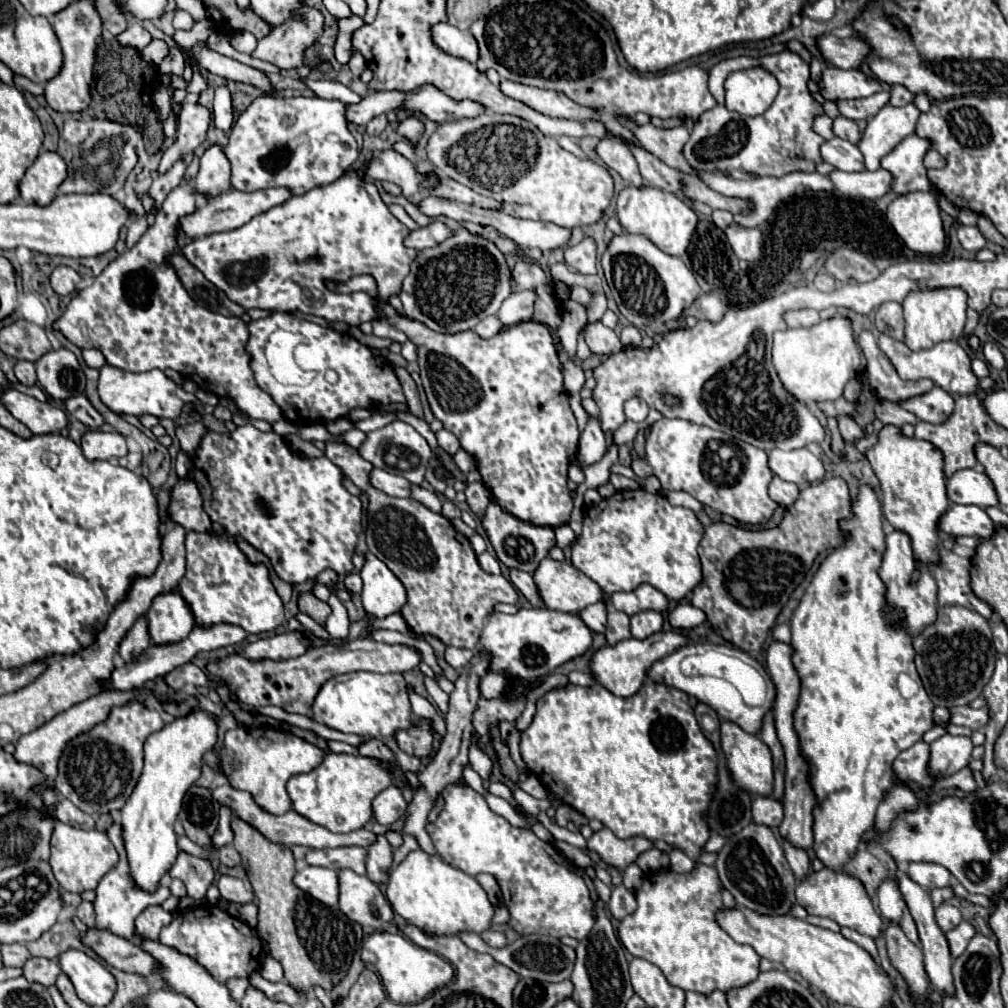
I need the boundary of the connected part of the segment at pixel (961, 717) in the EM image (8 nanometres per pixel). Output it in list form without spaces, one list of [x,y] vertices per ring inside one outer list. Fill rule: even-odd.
[[[957,706],[957,708],[951,708],[949,712],[951,712],[953,724],[965,726],[965,728],[971,728],[971,730],[979,730],[989,722],[989,710],[987,708],[973,710],[969,706]]]

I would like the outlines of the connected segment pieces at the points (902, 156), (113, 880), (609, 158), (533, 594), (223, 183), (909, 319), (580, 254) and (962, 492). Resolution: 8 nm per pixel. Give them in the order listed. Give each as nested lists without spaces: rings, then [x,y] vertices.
[[[917,134],[905,138],[891,154],[887,154],[881,162],[881,168],[889,170],[893,174],[893,186],[891,190],[895,194],[907,194],[907,192],[929,192],[931,182],[925,174],[923,158],[931,150],[931,140],[921,138]]]
[[[113,824],[107,830],[107,836],[111,838],[111,842],[115,844],[117,852],[119,852],[119,864],[103,876],[103,880],[97,886],[97,900],[95,900],[95,914],[97,914],[97,928],[99,930],[107,930],[111,934],[117,934],[125,940],[133,940],[135,938],[135,918],[151,904],[161,904],[163,900],[169,898],[169,888],[157,890],[157,894],[145,894],[143,890],[133,890],[133,886],[129,886],[129,864],[125,862],[125,852],[121,850],[121,826]]]
[[[603,138],[603,140],[597,144],[597,154],[599,154],[599,158],[601,158],[609,168],[617,170],[625,182],[629,182],[629,184],[635,186],[635,188],[645,186],[645,184],[643,184],[643,178],[641,178],[641,174],[639,174],[637,162],[635,162],[631,150],[629,150],[625,144]]]
[[[511,570],[511,584],[529,600],[529,604],[533,608],[547,608],[531,574],[525,574],[525,572],[519,572],[519,570]]]
[[[211,146],[203,158],[201,158],[201,168],[197,178],[193,180],[195,192],[203,200],[211,200],[213,196],[219,196],[221,192],[227,192],[231,188],[229,184],[231,178],[231,168],[229,160],[225,158],[221,146]]]
[[[943,288],[943,290],[919,290],[905,298],[903,316],[905,316],[905,344],[913,350],[933,348],[945,340],[959,340],[965,326],[967,312],[967,294],[961,288]]]
[[[591,236],[583,238],[577,246],[564,249],[564,258],[570,267],[583,274],[594,274],[597,271],[597,244]]]
[[[959,470],[947,480],[947,498],[955,504],[973,504],[979,508],[997,506],[997,494],[987,474],[977,470]]]

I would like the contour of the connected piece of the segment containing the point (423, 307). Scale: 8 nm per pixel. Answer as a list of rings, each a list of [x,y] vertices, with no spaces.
[[[457,230],[435,248],[421,250],[403,280],[401,302],[405,316],[423,322],[439,334],[459,334],[473,330],[483,318],[497,314],[501,302],[511,294],[509,264],[493,242]]]

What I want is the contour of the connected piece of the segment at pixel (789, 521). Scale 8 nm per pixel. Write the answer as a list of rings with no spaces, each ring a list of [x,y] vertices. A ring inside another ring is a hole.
[[[831,478],[801,488],[799,498],[783,514],[777,528],[745,530],[715,522],[705,528],[699,544],[703,578],[693,590],[691,604],[707,614],[713,628],[735,648],[761,660],[761,646],[789,594],[809,572],[819,552],[841,544],[839,520],[851,514],[849,488],[845,480]]]

